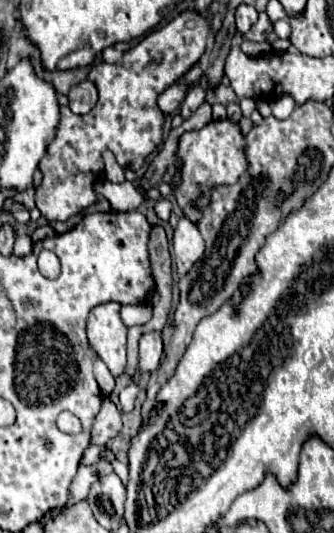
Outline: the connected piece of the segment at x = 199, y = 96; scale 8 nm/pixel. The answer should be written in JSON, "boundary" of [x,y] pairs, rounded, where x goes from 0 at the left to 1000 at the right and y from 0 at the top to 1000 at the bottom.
{"boundary":[[[581,156],[581,159],[569,163],[569,171],[563,171],[557,186],[551,186],[551,197],[545,197],[545,205],[539,205],[545,220],[557,223],[563,216],[575,216],[575,208],[587,208],[587,205],[593,205],[593,201],[599,201],[611,189],[617,189],[617,167],[611,167],[605,159]]]}

